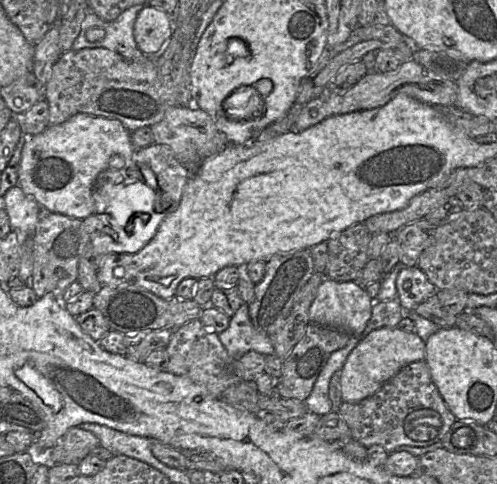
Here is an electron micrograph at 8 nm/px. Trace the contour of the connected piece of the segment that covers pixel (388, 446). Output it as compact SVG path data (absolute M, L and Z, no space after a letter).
M424 360L403 367L373 395L355 403L343 402L338 413L348 425L352 439L366 448L380 445L388 453L397 451L403 445L424 447L439 442L456 420L433 383Z

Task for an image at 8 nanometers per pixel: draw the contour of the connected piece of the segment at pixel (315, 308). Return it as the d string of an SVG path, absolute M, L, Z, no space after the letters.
M325 277L309 309L309 321L340 329L351 336L360 335L371 317L371 297L356 281L335 281Z

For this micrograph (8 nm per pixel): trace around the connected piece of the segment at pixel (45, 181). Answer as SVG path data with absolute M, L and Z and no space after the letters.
M78 113L61 124L48 125L37 134L25 135L18 169L18 185L41 207L51 212L82 220L96 213L93 191L99 173L109 169L109 161L114 155L130 159L134 150L130 131L119 120Z

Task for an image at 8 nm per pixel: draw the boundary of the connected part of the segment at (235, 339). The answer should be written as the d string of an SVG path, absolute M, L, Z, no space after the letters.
M246 303L230 318L229 327L218 334L218 338L228 355L236 361L251 351L264 356L274 355L270 338L253 326Z

